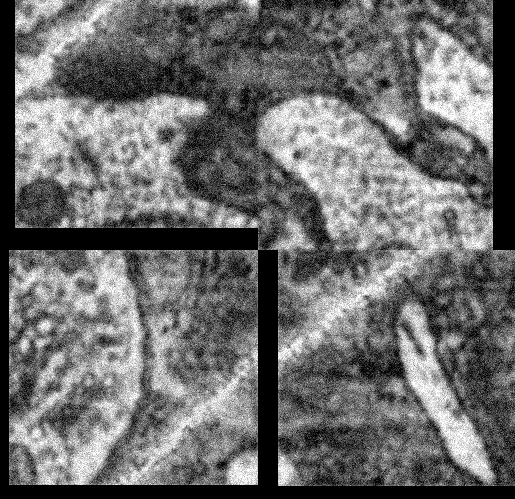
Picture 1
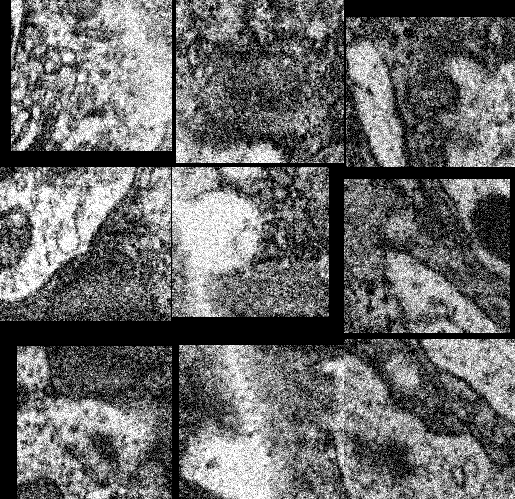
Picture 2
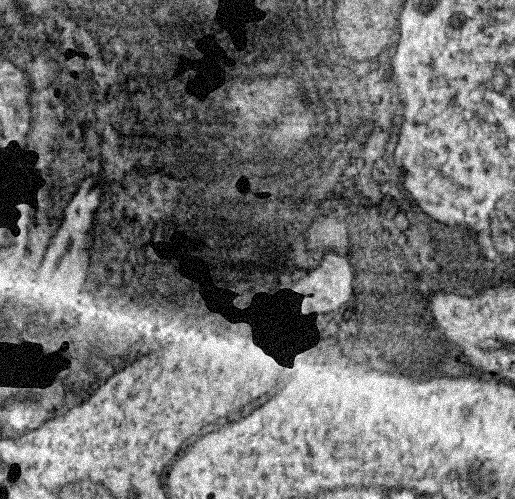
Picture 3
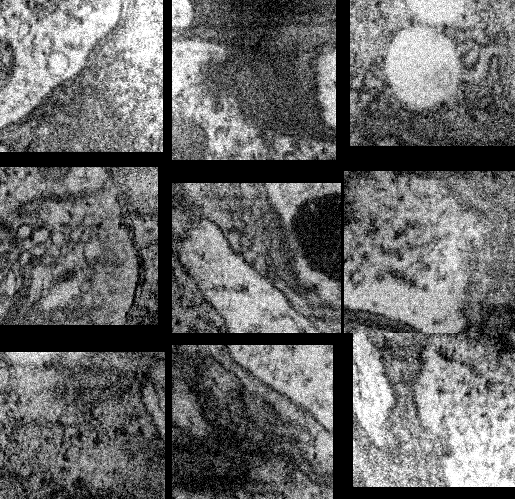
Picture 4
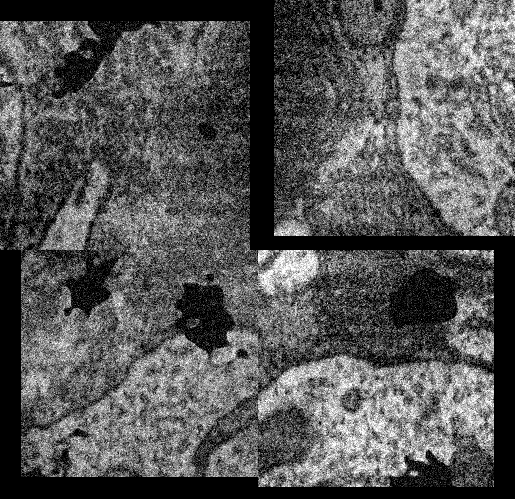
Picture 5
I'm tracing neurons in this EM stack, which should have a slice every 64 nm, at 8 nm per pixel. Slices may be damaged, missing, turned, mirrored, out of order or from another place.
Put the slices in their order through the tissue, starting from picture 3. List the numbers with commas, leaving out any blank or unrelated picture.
3, 5, 1, 2, 4

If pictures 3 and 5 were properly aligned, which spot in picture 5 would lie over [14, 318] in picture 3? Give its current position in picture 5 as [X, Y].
[44, 302]

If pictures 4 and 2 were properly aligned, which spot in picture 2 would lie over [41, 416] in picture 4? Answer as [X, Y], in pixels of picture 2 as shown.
[222, 52]

